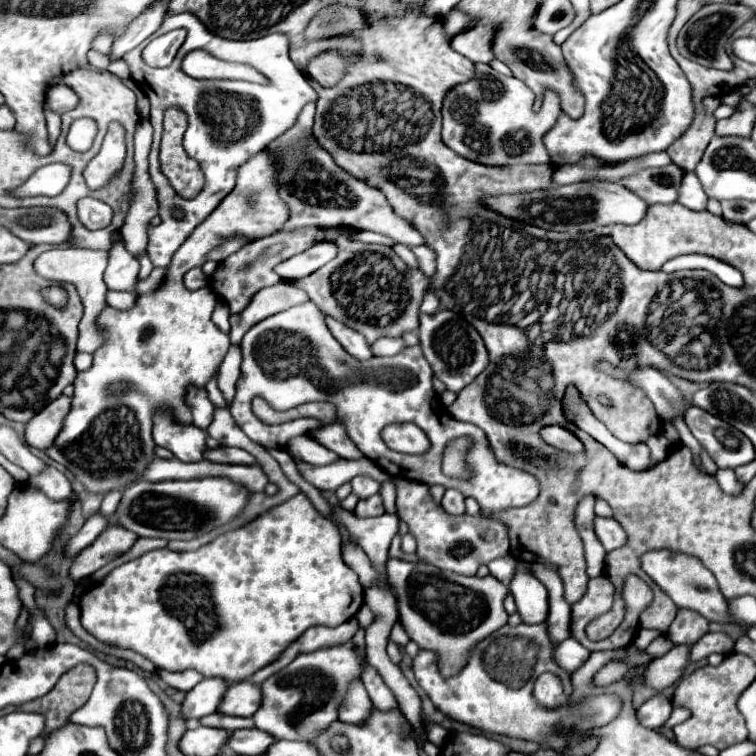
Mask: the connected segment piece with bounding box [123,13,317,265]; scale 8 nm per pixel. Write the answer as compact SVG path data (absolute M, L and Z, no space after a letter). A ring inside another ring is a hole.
M179 13L179 15L169 15L165 17L163 25L151 35L151 39L173 31L173 29L187 29L187 39L177 51L173 63L169 67L157 69L149 67L143 63L141 51L145 43L141 43L137 49L129 51L123 59L127 61L135 83L139 89L149 97L151 101L151 125L155 129L153 135L153 145L149 153L149 175L157 191L157 203L159 203L159 217L161 225L149 229L149 243L147 243L147 253L153 265L169 265L173 253L181 247L181 243L191 235L191 231L211 215L211 211L221 203L221 199L235 187L235 173L241 163L245 163L251 155L267 147L273 139L283 135L289 127L295 125L297 115L301 109L317 101L317 93L311 89L309 79L291 63L289 59L289 39L283 33L275 35L265 35L259 39L251 41L231 41L223 39L217 35L211 35L203 23L193 15L193 13ZM193 49L205 49L211 55L223 59L223 61L233 61L233 63L247 63L259 73L263 73L269 81L265 85L261 83L249 83L249 81L197 81L181 71L181 59L187 51ZM161 105L183 105L185 113L189 115L189 127L185 133L183 147L189 157L193 157L203 175L205 175L205 187L199 191L195 199L181 199L175 189L171 189L169 181L165 175L159 171L159 141L161 141L161 131L163 131L163 113L165 107ZM171 207L183 207L185 217L175 219L171 215Z

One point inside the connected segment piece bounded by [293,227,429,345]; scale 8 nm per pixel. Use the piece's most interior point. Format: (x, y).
(381, 298)

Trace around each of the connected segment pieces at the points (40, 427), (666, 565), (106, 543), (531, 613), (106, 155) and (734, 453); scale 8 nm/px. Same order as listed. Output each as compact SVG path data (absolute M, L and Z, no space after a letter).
M61 395L59 399L51 401L43 411L39 411L27 423L27 429L25 429L27 445L45 451L55 441L55 435L59 435L63 427L63 419L67 417L69 409L71 409L71 397Z
M657 549L657 551L645 553L641 561L643 561L643 571L675 601L679 609L697 611L709 621L729 623L725 597L719 591L717 579L697 557L685 555L685 553L673 553L669 549Z
M119 523L107 527L107 531L103 531L103 535L99 535L99 539L91 547L85 547L85 551L81 551L75 557L71 565L73 581L91 577L97 569L105 567L115 557L127 553L135 545L137 539L139 535L135 535L133 531L127 531Z
M517 561L515 575L509 583L509 589L515 597L517 613L523 617L523 623L543 623L549 613L549 599L545 585L535 579L527 569L523 561Z
M111 123L104 137L101 151L87 163L83 177L89 189L105 187L121 169L126 156L125 130L119 123Z
M689 407L685 413L685 423L719 469L735 469L755 459L751 441L723 419L699 407Z

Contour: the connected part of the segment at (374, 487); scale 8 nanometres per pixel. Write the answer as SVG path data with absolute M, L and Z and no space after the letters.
M357 475L355 479L351 479L351 487L359 499L365 499L379 491L379 483L375 483L373 479L367 479L365 475Z

